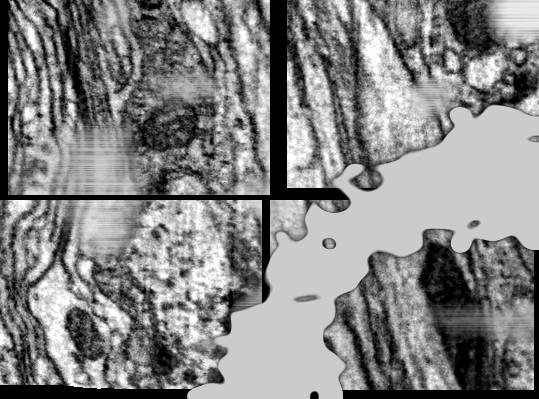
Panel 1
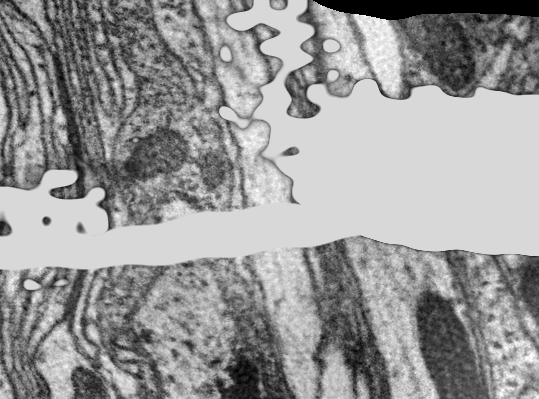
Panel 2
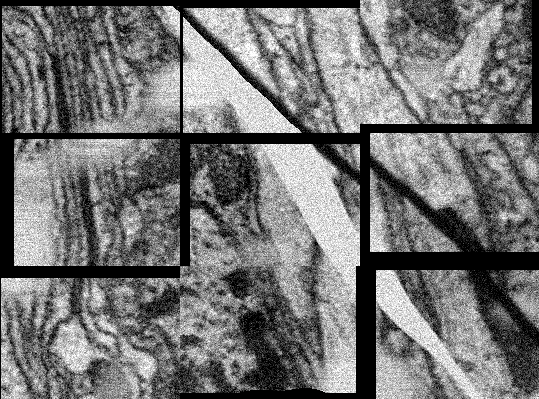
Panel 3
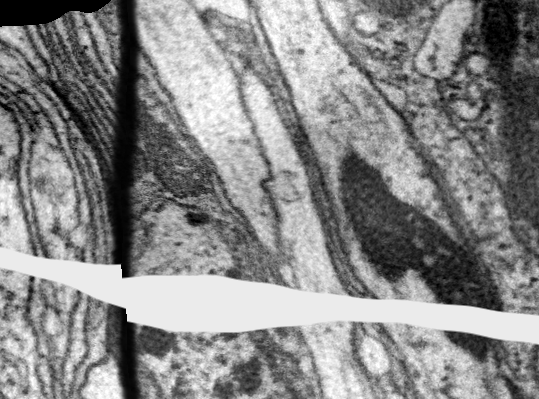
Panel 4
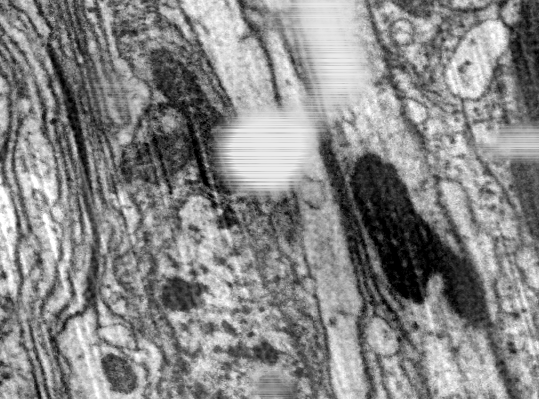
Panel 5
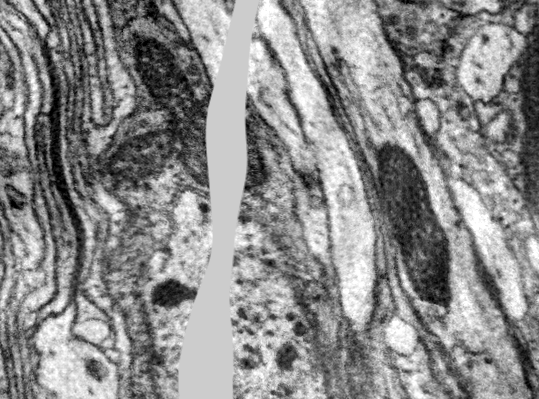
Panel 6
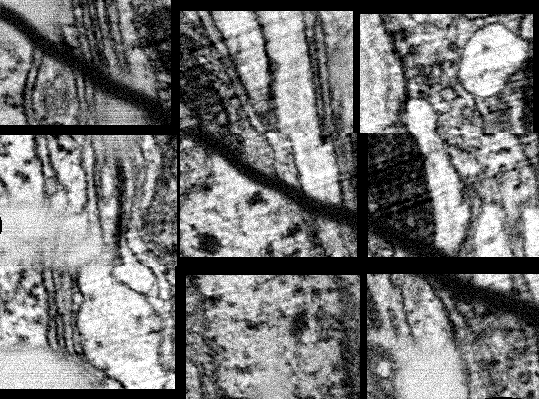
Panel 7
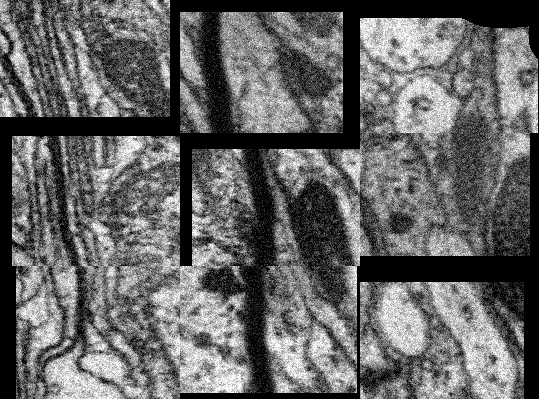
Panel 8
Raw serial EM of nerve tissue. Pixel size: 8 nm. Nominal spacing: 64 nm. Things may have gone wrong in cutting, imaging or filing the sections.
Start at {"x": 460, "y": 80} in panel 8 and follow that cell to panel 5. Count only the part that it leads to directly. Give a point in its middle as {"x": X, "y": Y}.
{"x": 511, "y": 12}

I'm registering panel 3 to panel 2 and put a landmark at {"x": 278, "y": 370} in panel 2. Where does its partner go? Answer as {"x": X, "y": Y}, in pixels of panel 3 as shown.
{"x": 284, "y": 317}

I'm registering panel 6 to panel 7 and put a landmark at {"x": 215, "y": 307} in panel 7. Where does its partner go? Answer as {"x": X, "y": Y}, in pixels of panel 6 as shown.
{"x": 164, "y": 340}

